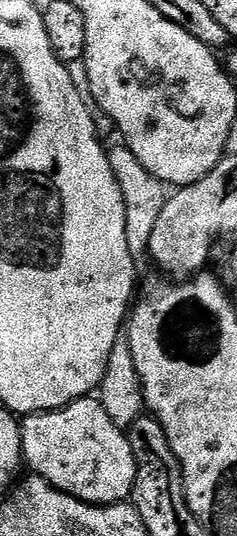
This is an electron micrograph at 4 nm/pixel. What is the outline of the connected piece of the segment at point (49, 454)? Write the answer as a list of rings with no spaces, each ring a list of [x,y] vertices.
[[[85,398],[76,400],[72,404],[67,404],[65,408],[56,408],[52,412],[34,412],[30,416],[23,417],[20,433],[22,434],[22,446],[24,447],[23,463],[32,467],[31,471],[35,475],[40,476],[46,482],[50,482],[58,490],[62,490],[66,494],[70,494],[74,498],[84,500],[88,504],[123,504],[131,497],[132,487],[136,481],[136,459],[134,458],[134,450],[128,441],[128,434],[119,424],[114,423],[110,418],[110,414],[106,414],[106,410],[102,410],[99,399]]]

